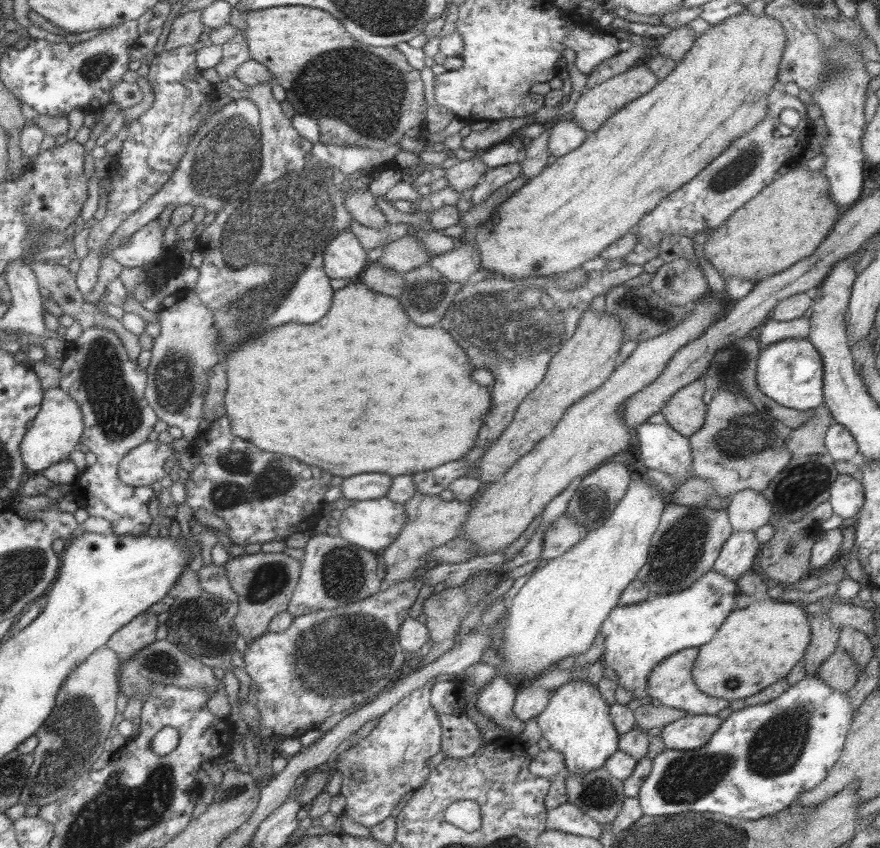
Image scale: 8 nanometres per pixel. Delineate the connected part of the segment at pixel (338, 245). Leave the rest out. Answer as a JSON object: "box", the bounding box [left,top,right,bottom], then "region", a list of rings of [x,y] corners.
{"box":[321,230,367,278],"region":[[[348,230],[333,237],[321,255],[323,271],[329,278],[353,278],[367,268],[365,250]]]}

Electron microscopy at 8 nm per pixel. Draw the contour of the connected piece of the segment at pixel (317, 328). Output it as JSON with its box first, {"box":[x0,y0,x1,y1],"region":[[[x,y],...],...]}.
{"box":[224,281,491,478],"region":[[[361,281],[349,283],[333,291],[329,312],[315,324],[281,324],[277,328],[265,330],[261,336],[247,338],[245,342],[229,348],[224,363],[227,388],[224,392],[225,416],[230,422],[230,431],[243,440],[248,440],[257,448],[277,454],[293,456],[305,464],[319,466],[333,477],[348,478],[363,472],[385,472],[389,476],[412,476],[414,473],[427,471],[452,460],[463,459],[474,446],[479,427],[491,406],[490,389],[477,385],[469,374],[475,368],[467,355],[459,348],[453,338],[438,325],[416,326],[405,314],[397,297],[390,297],[370,291]]]}

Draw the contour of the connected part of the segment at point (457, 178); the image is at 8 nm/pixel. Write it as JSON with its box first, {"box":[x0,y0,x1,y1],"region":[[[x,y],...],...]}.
{"box":[444,157,488,193],"region":[[[471,157],[468,160],[456,161],[454,165],[445,169],[444,177],[454,191],[461,193],[463,190],[473,189],[482,176],[487,172],[488,166],[480,157]]]}

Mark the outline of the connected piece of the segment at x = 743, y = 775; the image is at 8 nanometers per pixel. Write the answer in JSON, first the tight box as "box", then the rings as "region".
{"box":[638,675,853,820],"region":[[[817,675],[805,676],[801,681],[793,686],[789,686],[779,697],[773,698],[765,704],[757,704],[735,710],[729,714],[728,718],[723,720],[722,724],[713,732],[712,737],[705,746],[695,750],[663,750],[652,759],[652,767],[650,773],[645,777],[638,790],[638,804],[641,808],[642,815],[646,816],[667,816],[667,814],[681,814],[687,812],[701,813],[709,812],[713,814],[721,814],[733,819],[757,820],[763,817],[771,816],[788,808],[795,800],[811,788],[815,788],[826,776],[829,769],[839,759],[839,753],[843,749],[845,743],[845,735],[849,731],[851,719],[853,719],[853,710],[851,704],[847,702],[847,694],[845,691],[833,690],[829,688],[825,682],[821,682]]]}

